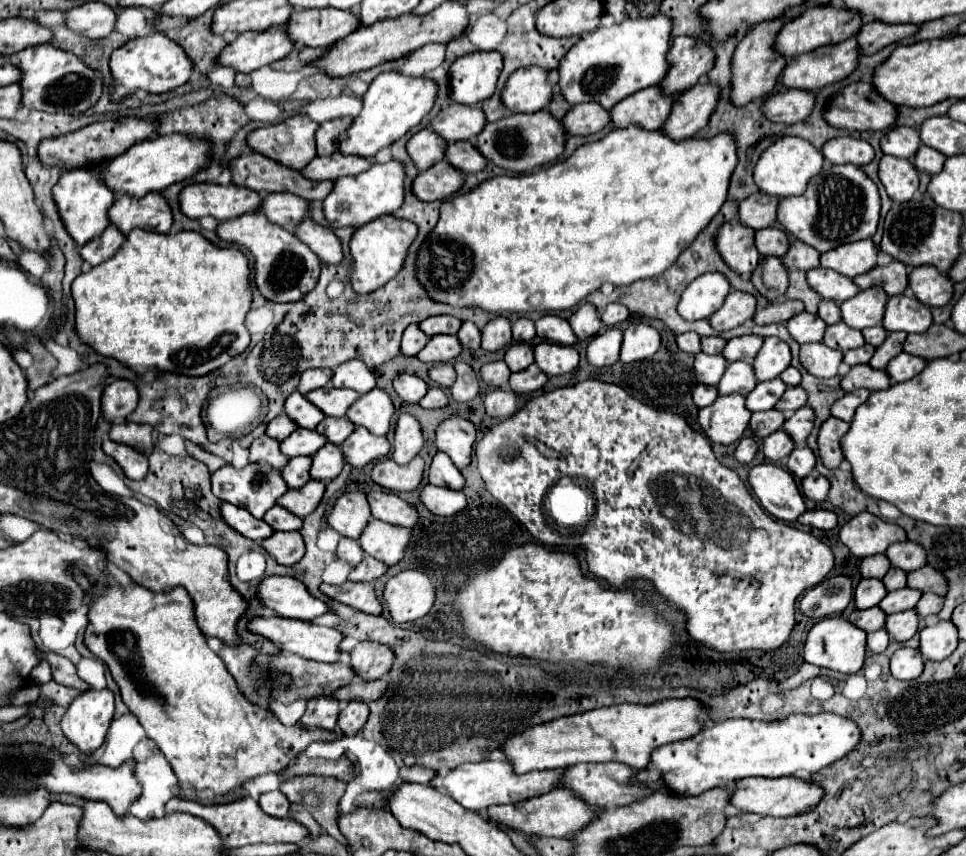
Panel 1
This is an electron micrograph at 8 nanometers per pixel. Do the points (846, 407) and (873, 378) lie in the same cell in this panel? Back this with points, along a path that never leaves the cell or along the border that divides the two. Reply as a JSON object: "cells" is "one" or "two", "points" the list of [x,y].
{"cells":"two","points":[[845,393],[852,393],[852,391],[855,391],[855,389],[863,388],[869,389],[871,392]]}

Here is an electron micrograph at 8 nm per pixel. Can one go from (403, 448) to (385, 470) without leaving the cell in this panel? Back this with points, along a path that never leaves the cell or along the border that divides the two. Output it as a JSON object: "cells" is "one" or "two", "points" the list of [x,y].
{"cells":"two","points":[[390,455],[391,458],[395,459],[396,463],[400,465],[408,464],[410,461],[412,461],[412,459],[414,459],[416,455],[419,455]]}

